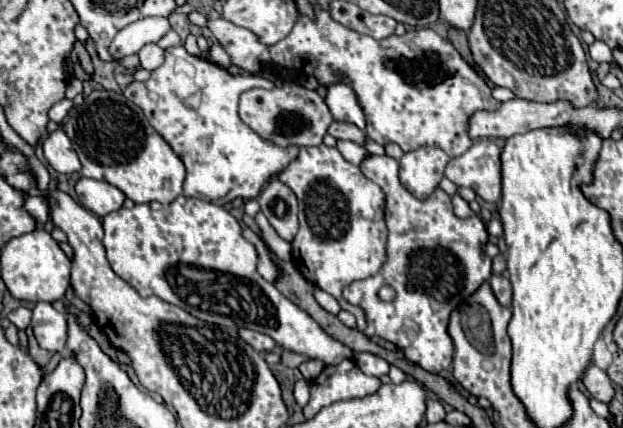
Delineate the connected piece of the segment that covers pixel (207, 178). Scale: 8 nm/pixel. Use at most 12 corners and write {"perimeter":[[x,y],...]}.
{"perimeter":[[181,44],[125,98],[183,160],[183,194],[255,198],[299,146],[237,114],[257,74]]}

